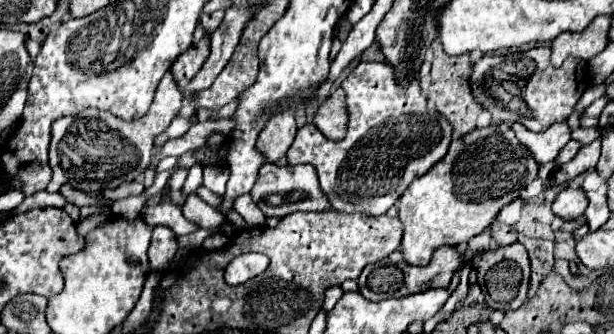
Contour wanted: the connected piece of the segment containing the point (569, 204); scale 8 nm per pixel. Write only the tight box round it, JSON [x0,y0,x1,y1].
[552,189,588,221]

